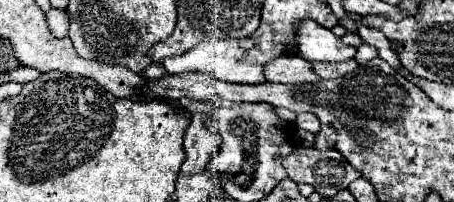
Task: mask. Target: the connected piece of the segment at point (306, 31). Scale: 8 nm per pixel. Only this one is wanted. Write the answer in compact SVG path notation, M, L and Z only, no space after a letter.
M302 21L298 27L298 49L300 55L310 61L342 63L356 57L356 47L344 45L340 37L314 21Z

